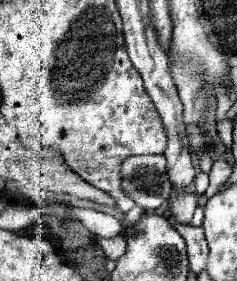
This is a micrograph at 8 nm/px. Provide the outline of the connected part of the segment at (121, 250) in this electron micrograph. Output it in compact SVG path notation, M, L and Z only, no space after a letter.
M121 235L112 239L96 237L96 242L99 243L105 256L109 259L117 260L126 252L126 241Z

